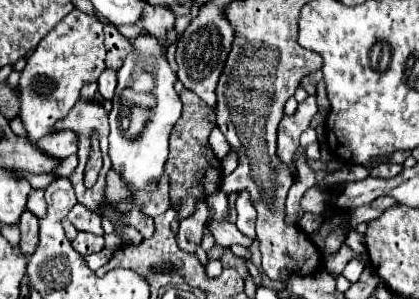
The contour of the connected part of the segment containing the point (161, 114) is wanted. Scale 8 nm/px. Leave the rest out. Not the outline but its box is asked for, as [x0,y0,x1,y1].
[109,28,181,190]

